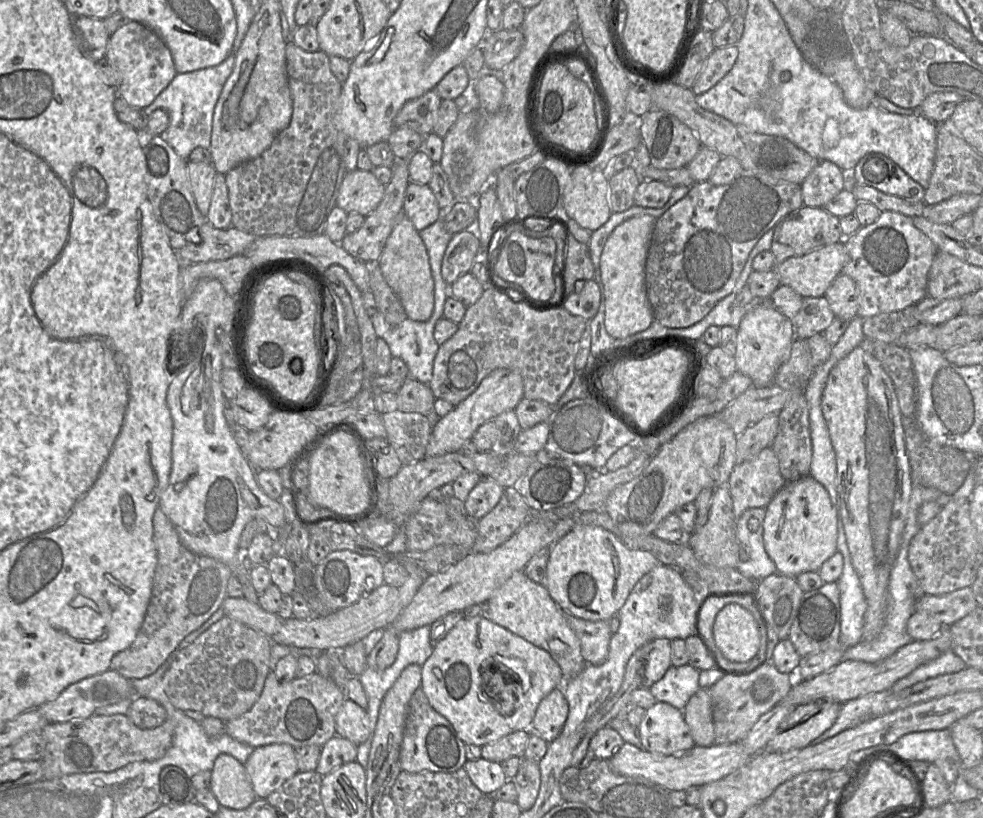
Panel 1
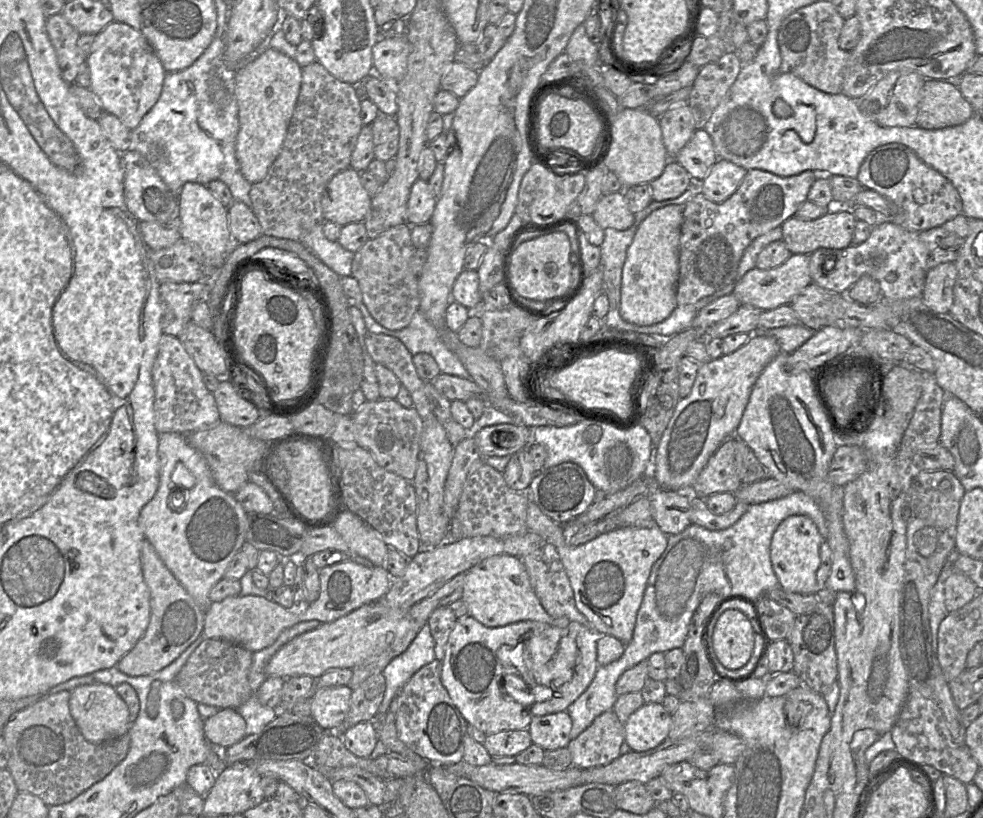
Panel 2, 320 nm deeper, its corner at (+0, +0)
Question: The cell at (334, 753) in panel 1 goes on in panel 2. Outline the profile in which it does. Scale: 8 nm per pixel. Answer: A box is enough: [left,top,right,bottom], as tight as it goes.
[341,721,378,758]

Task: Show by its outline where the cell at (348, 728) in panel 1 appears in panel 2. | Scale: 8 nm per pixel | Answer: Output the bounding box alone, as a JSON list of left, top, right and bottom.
[311,685,352,731]

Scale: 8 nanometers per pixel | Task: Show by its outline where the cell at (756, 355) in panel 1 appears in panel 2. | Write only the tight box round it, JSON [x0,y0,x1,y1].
[735,351,855,592]

